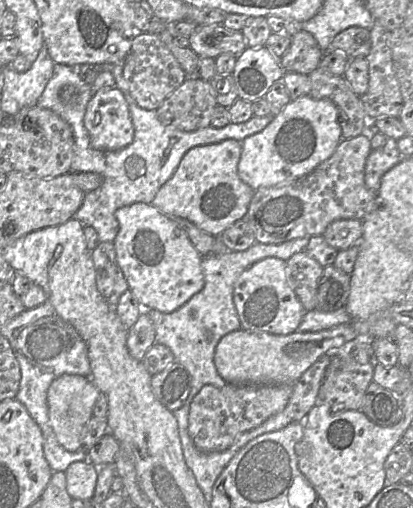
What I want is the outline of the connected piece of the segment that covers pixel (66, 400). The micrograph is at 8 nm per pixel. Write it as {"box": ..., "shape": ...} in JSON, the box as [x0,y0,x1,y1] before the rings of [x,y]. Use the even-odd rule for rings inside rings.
{"box":[47,374,100,452],"shape":[[[64,374],[53,380],[48,388],[47,403],[50,424],[59,444],[69,452],[82,449],[83,429],[93,416],[93,407],[100,395],[90,377]]]}

